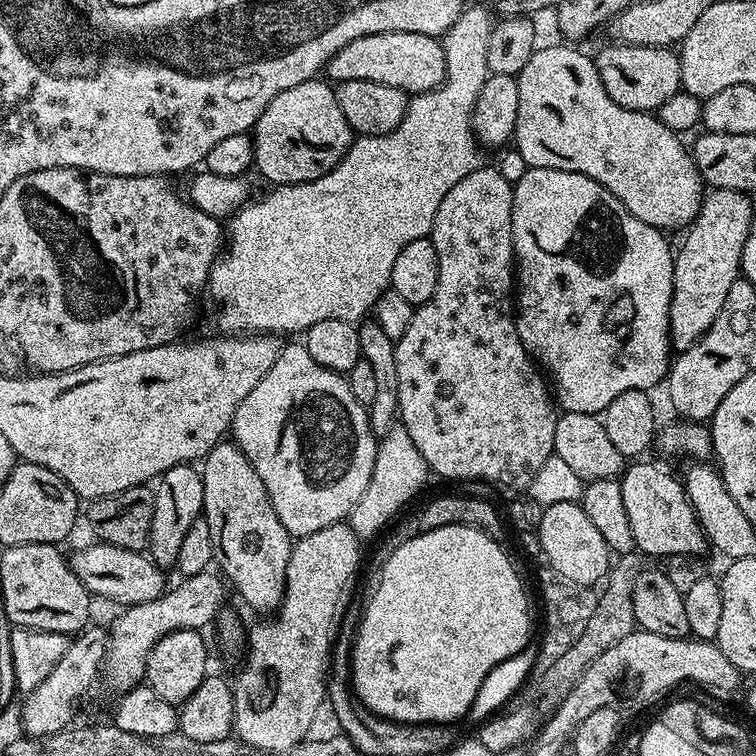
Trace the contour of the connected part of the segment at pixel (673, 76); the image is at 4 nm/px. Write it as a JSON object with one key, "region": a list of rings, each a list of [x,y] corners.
{"region":[[[609,43],[609,48],[604,48],[600,53],[595,53],[594,59],[598,78],[602,80],[602,86],[606,88],[606,94],[618,102],[626,110],[635,112],[655,113],[675,92],[681,91],[680,86],[680,57],[671,47],[651,48],[650,46],[638,46],[637,44]]]}

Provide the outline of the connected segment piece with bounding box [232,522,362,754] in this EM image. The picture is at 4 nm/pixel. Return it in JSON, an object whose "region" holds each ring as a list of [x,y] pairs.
{"region":[[[351,523],[331,524],[309,536],[299,537],[293,543],[290,562],[286,566],[284,597],[275,613],[273,624],[256,624],[246,632],[248,657],[232,684],[234,698],[234,736],[253,748],[287,754],[309,739],[312,723],[320,712],[320,703],[326,700],[326,677],[329,675],[333,644],[344,611],[353,599],[352,579],[360,568],[362,541]]]}

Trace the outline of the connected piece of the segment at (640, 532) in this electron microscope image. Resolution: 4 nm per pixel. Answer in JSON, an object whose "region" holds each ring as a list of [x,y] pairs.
{"region":[[[632,462],[619,477],[622,503],[626,505],[626,518],[630,518],[630,530],[639,551],[648,556],[700,556],[706,548],[704,532],[696,512],[684,493],[684,485],[664,468],[656,464]]]}

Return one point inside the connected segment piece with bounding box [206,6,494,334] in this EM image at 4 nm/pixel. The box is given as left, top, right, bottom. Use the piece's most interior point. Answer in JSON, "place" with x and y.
{"place":[322,250]}

